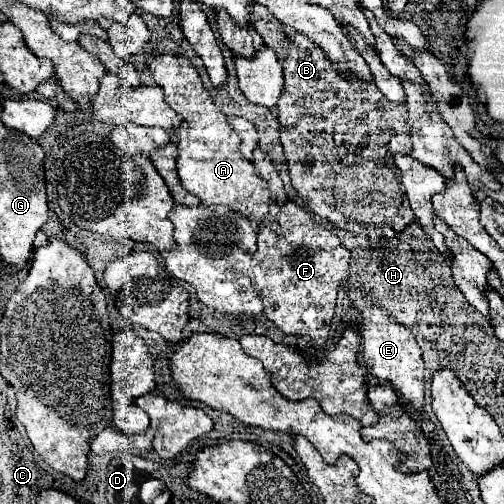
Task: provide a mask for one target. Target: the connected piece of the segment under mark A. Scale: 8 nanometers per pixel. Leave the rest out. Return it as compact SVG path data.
M163 54L147 60L147 68L153 76L155 84L161 86L165 102L169 104L183 122L175 128L177 140L177 170L185 190L199 196L203 204L225 204L245 214L255 224L263 222L273 228L273 220L269 220L269 194L267 184L259 174L255 174L255 166L243 158L239 146L241 138L229 126L225 114L213 104L209 92L205 90L195 66L185 56Z

